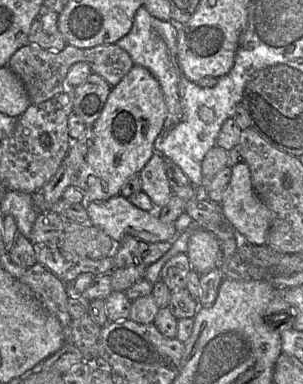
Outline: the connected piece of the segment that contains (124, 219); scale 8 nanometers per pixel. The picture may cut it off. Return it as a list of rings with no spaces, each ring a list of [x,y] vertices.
[[[121,195],[114,196],[105,201],[87,203],[86,211],[90,223],[100,228],[116,243],[121,242],[127,235],[147,243],[172,242],[179,234],[174,224],[167,224],[160,220],[157,209],[150,212],[144,211],[133,205],[128,198]]]

